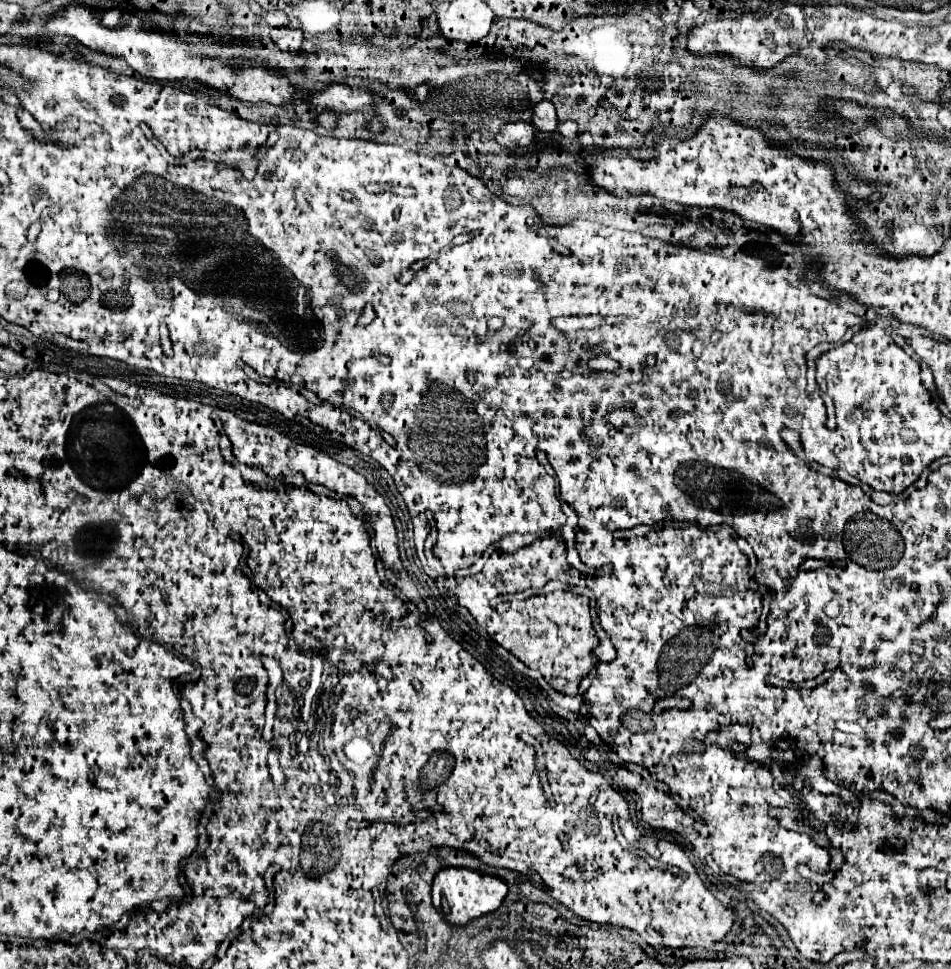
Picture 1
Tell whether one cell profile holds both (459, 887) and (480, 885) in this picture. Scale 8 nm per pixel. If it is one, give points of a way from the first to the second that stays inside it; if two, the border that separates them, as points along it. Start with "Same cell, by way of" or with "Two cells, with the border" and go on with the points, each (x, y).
Same cell, by way of (470, 889)

